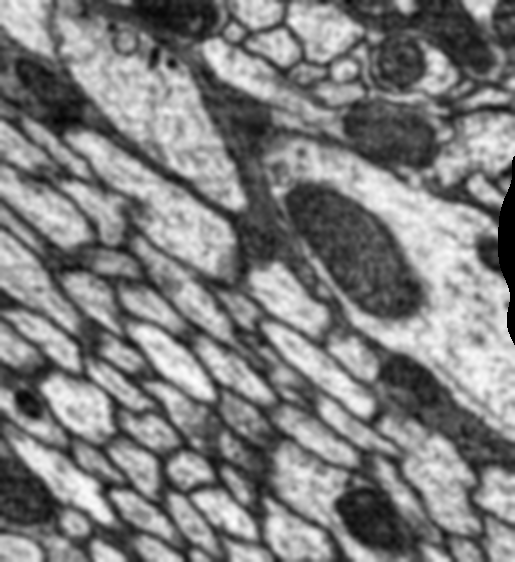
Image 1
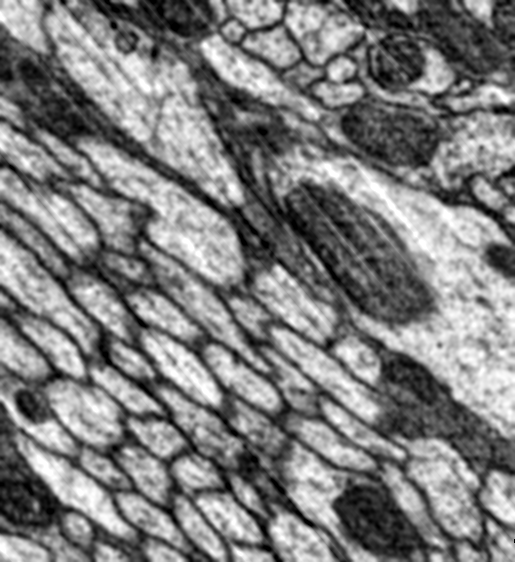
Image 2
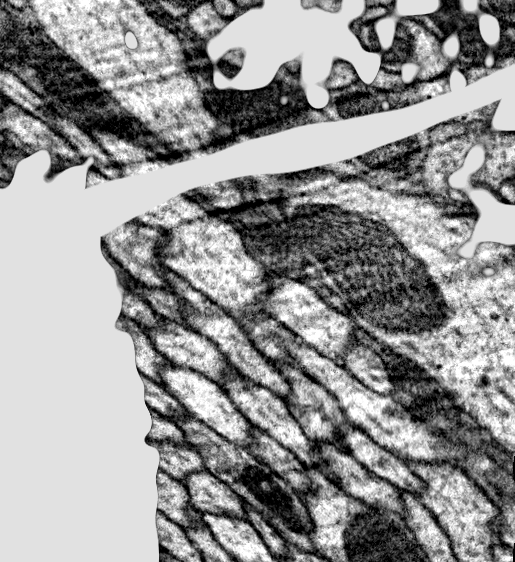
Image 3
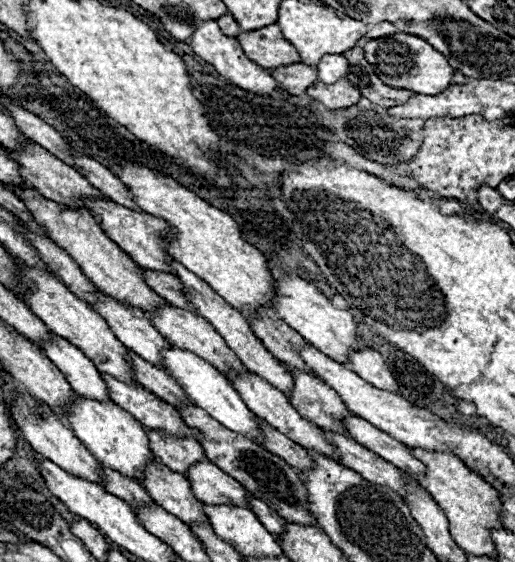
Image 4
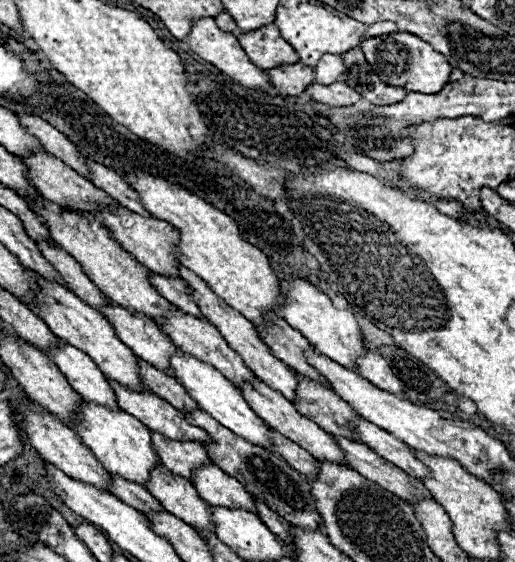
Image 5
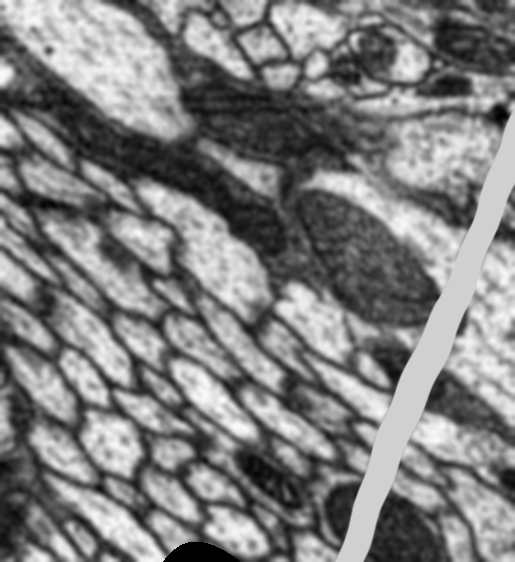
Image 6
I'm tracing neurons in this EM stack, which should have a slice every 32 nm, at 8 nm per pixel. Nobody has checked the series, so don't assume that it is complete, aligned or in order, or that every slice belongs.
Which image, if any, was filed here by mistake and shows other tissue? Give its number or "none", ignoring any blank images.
none

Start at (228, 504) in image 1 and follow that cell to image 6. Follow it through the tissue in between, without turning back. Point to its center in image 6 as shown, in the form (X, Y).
(232, 529)

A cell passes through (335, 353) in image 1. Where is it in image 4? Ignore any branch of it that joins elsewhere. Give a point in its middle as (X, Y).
(370, 365)

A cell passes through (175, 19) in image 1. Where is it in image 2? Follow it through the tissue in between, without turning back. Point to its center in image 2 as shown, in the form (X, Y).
(195, 6)

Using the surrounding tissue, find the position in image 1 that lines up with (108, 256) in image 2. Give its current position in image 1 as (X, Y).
(108, 256)

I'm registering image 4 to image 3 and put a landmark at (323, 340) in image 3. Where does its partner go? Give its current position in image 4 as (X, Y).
(322, 336)

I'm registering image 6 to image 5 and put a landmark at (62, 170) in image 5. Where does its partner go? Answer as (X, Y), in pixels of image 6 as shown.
(41, 160)

